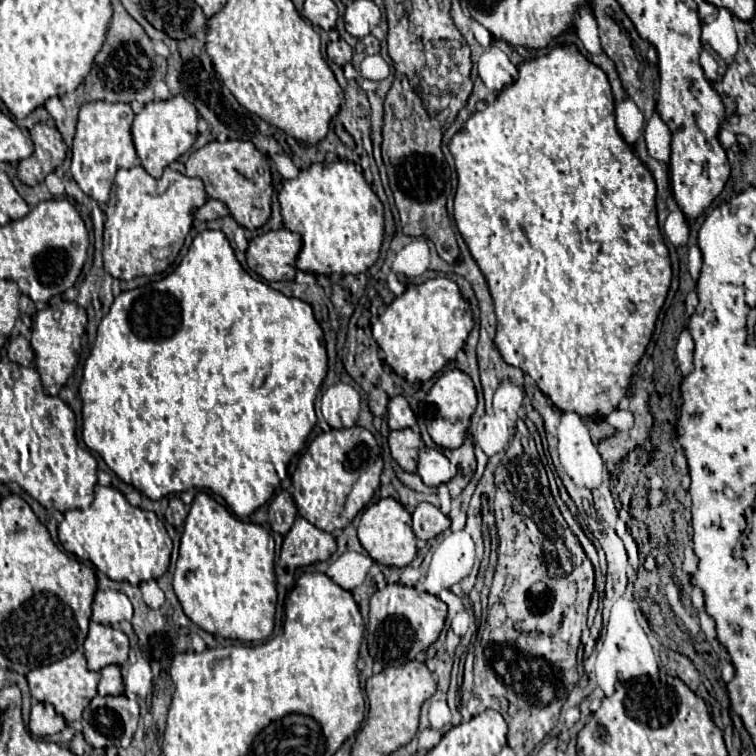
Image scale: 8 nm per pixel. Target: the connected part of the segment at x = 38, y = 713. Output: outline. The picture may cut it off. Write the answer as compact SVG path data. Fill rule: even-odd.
M33 701L31 703L31 719L29 719L29 731L35 737L53 735L65 729L65 719L55 713L51 703Z

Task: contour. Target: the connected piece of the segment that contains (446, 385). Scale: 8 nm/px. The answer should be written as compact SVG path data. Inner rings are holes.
M459 369L443 373L435 381L431 391L427 393L423 405L425 405L425 411L431 413L431 415L427 415L425 425L427 425L427 431L429 431L431 439L435 441L435 445L445 447L445 449L461 447L461 443L467 435L467 429L469 429L469 419L477 409L477 397L475 397L475 387L473 387L471 377Z

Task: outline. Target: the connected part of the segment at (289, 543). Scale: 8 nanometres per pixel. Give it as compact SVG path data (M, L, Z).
M297 517L291 531L285 535L279 565L293 573L299 567L327 561L335 551L337 543L331 533L317 529L303 517Z

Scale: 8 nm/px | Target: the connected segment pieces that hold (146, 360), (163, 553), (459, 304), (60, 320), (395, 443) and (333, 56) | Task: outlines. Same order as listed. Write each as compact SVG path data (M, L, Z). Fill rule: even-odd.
M203 231L193 239L187 255L169 275L149 283L147 287L123 291L119 297L115 297L111 311L101 319L93 351L85 361L83 381L79 385L79 395L83 401L83 441L91 451L97 451L103 457L103 461L119 479L123 479L127 485L133 485L149 499L163 499L171 493L183 493L189 489L205 489L209 493L221 495L229 509L237 517L245 519L273 497L281 483L279 478L283 480L288 476L289 461L305 449L307 437L315 425L315 397L325 375L325 339L319 323L315 321L313 309L305 301L285 297L283 293L267 287L263 281L253 279L239 265L231 243L221 231Z
M95 485L95 499L87 509L71 509L65 513L65 519L59 523L59 543L67 553L73 553L81 561L91 561L109 579L129 581L131 585L159 579L167 571L171 557L171 539L165 531L165 525L155 517L155 513L131 507L119 491L103 485Z
M447 277L427 279L421 285L409 287L397 297L375 325L375 339L383 349L385 363L405 381L429 381L449 361L455 359L473 329L473 313L463 299L459 285Z
M62 300L53 309L47 307L35 315L31 347L35 351L35 367L41 375L41 383L47 395L57 395L71 377L79 359L81 337L85 333L85 327L87 327L87 313L83 307L75 305L74 302Z
M401 429L401 431L391 431L389 433L389 447L393 459L405 469L405 471L415 471L417 469L417 455L419 455L419 435L413 429Z
M343 39L331 41L331 43L327 45L327 57L329 57L331 61L335 61L337 65L343 67L345 63L351 61L351 47L349 47Z

